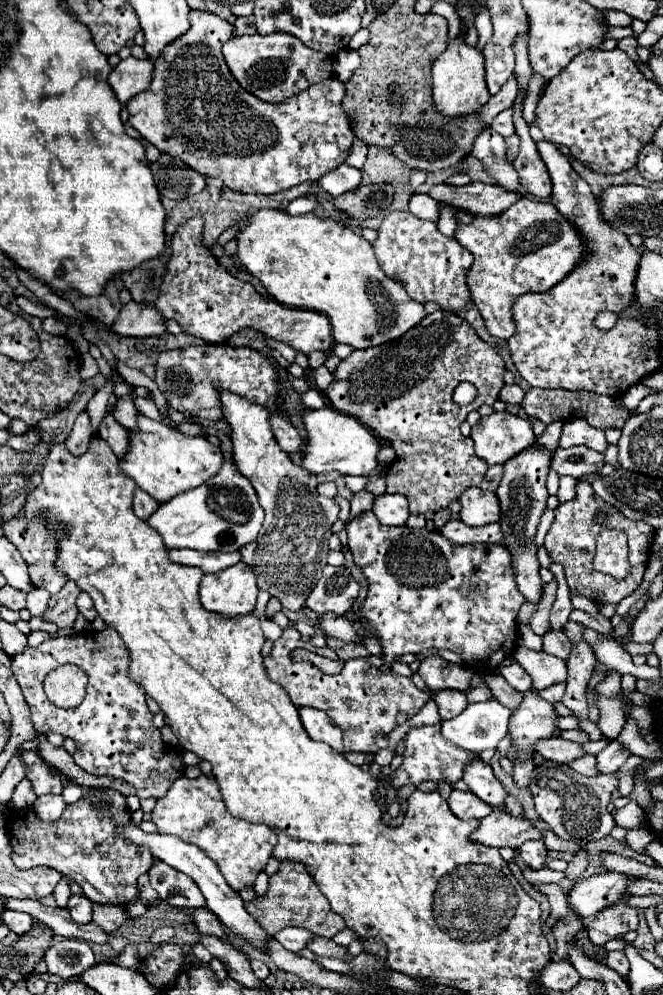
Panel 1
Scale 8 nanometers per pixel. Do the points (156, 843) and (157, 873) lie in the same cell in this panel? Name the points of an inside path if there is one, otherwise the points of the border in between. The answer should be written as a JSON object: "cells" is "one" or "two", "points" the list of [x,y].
{"cells":"two","points":[[155,859],[162,860],[168,866],[172,866],[172,868],[192,878],[206,899],[206,907]]}

